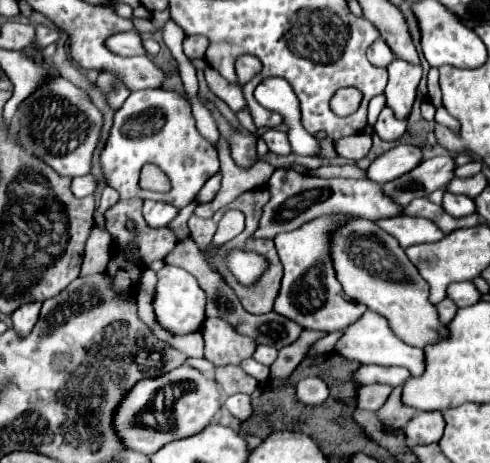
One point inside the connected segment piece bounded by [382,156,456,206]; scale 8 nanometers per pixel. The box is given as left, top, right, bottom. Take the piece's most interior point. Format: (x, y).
(434, 173)

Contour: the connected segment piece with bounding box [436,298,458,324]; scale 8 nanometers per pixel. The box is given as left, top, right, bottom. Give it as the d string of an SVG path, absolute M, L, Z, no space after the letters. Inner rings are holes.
M444 298L444 302L440 302L436 308L440 310L440 318L444 318L444 324L448 324L456 316L456 310L458 310L454 300L450 300L450 298Z

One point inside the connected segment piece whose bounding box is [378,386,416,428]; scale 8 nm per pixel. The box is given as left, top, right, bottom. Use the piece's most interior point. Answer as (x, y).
(394, 413)

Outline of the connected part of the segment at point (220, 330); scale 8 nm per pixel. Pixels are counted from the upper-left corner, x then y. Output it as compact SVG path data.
M206 318L202 324L202 336L206 342L204 358L214 362L216 366L240 364L242 360L252 358L258 346L254 338L238 334L222 318Z

